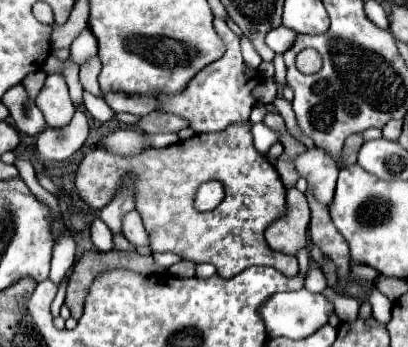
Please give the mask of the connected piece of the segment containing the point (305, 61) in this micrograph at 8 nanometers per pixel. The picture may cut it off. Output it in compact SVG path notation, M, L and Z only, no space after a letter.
M302 50L298 54L298 58L296 58L296 66L298 66L298 70L302 74L314 74L314 72L320 70L322 60L320 60L318 52L314 52L314 50Z

